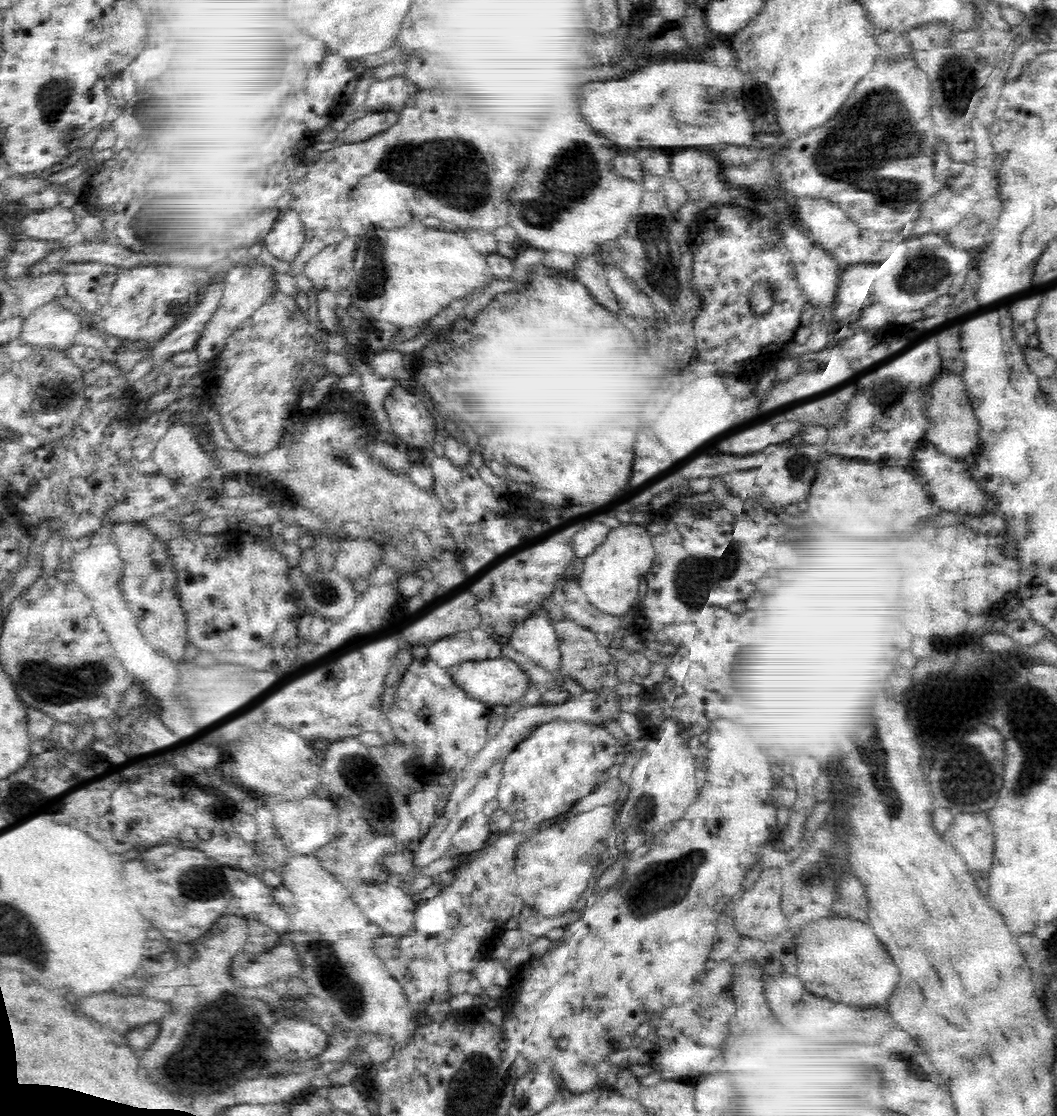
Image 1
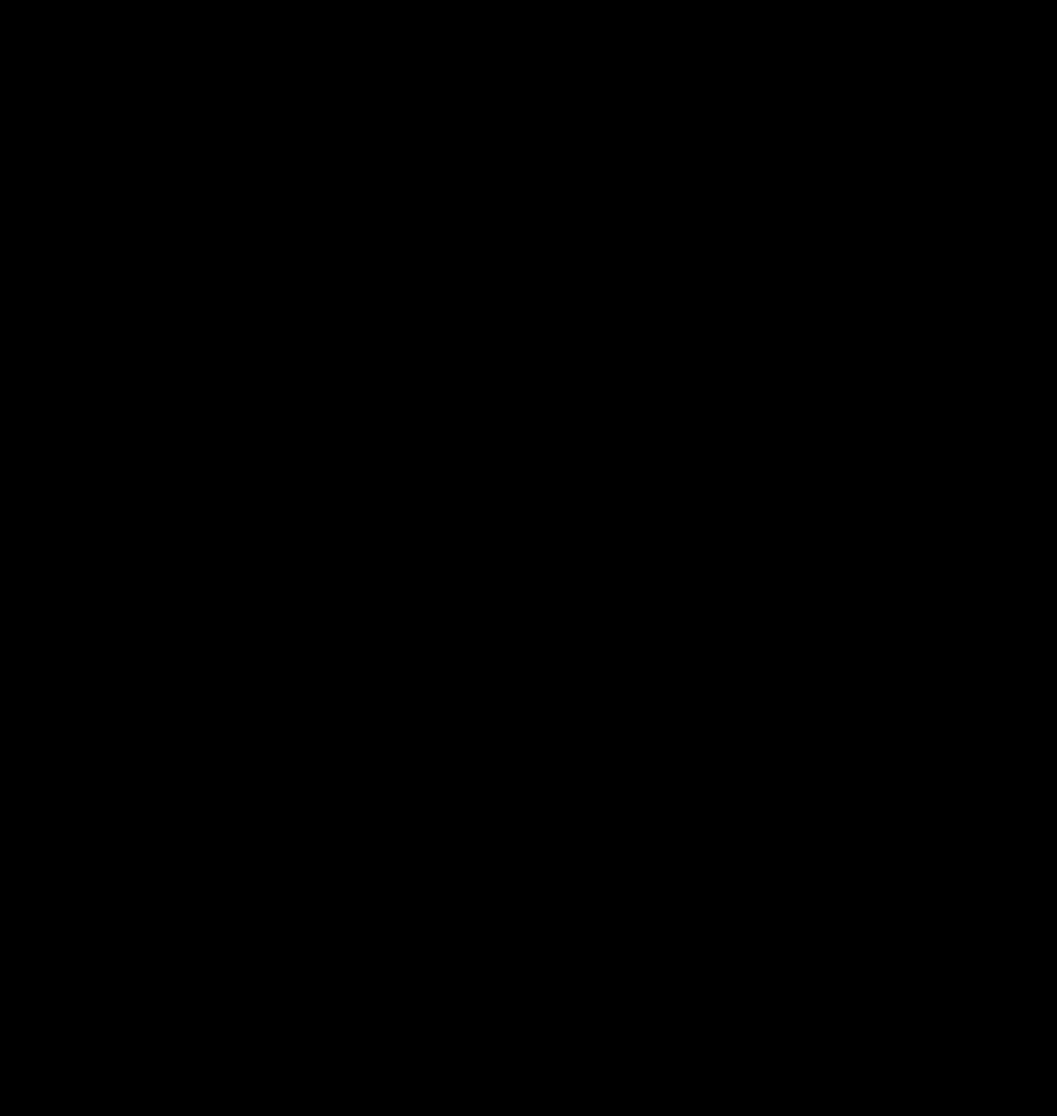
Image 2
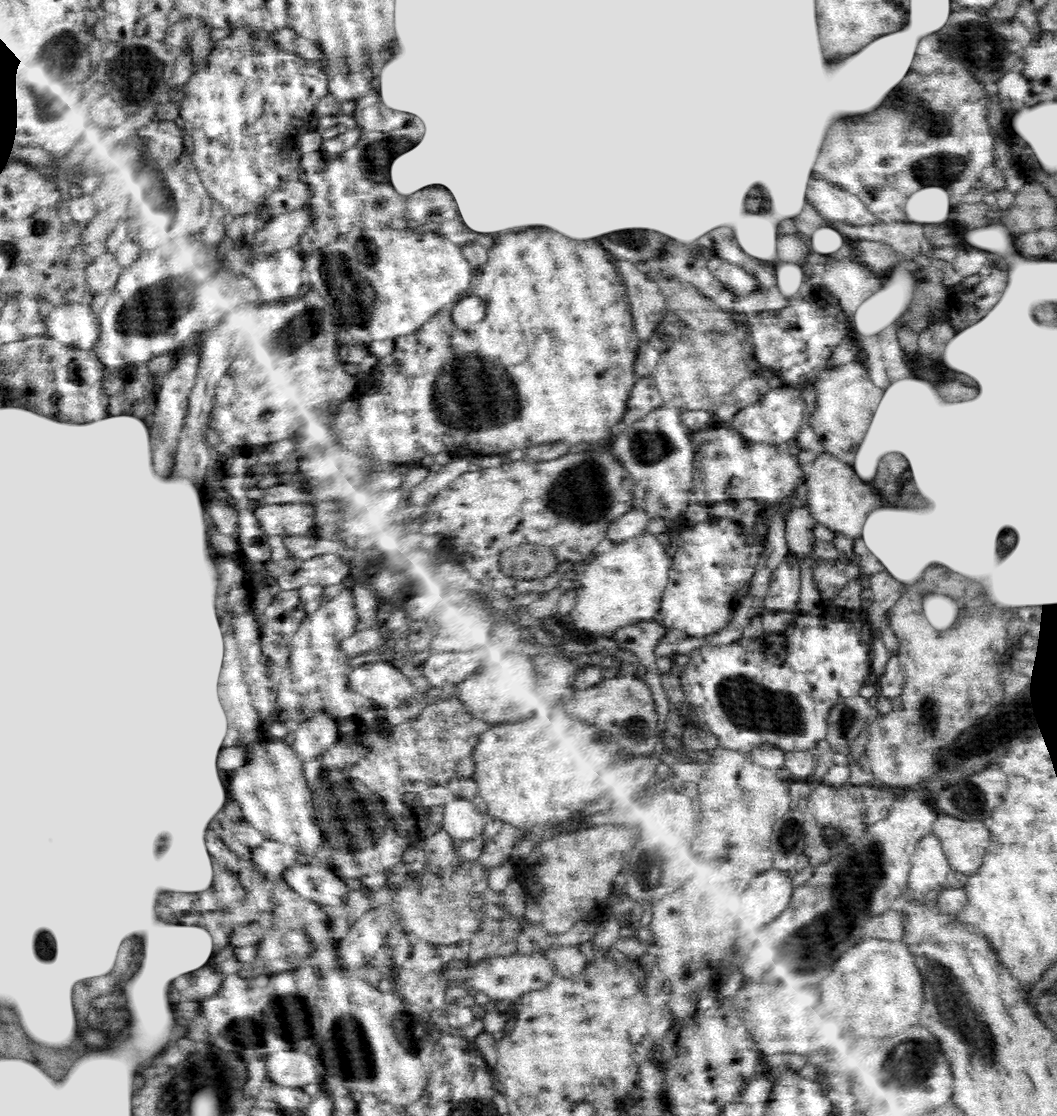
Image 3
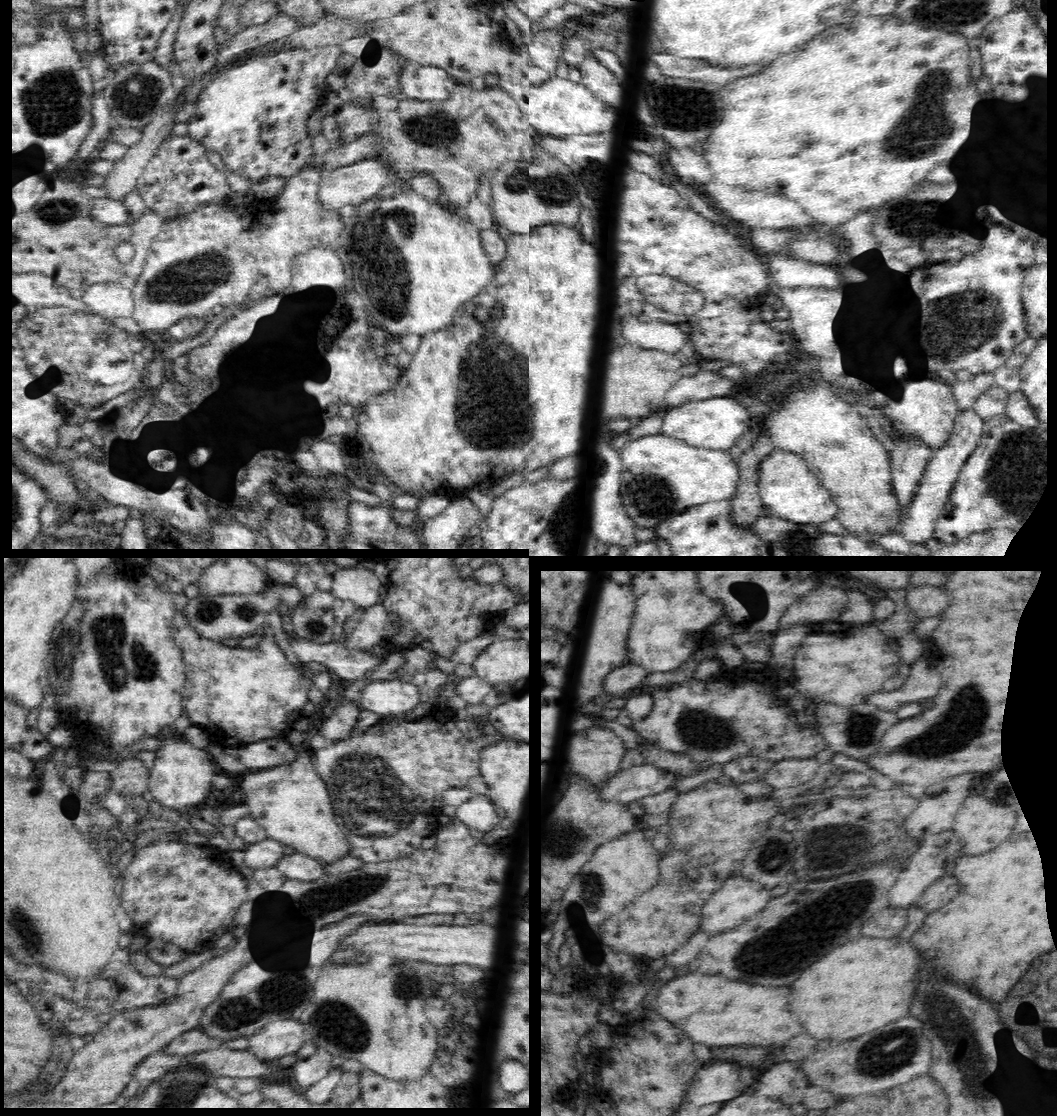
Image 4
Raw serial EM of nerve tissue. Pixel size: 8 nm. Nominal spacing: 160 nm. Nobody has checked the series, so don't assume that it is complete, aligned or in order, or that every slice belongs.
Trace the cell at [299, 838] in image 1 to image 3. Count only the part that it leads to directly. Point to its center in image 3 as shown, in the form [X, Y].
[274, 856]

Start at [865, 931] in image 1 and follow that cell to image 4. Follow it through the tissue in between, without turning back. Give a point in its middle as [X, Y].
[860, 986]

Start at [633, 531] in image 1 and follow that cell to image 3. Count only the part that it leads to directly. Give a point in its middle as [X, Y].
[625, 583]

